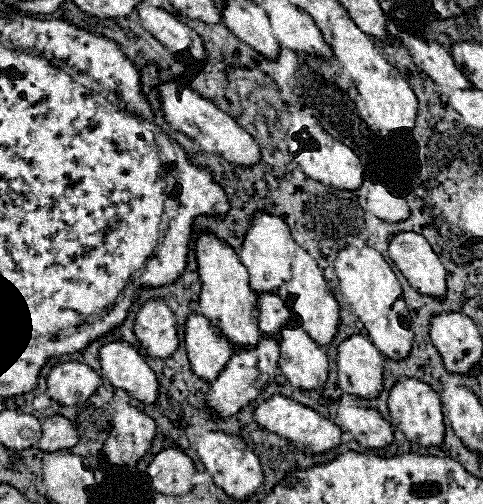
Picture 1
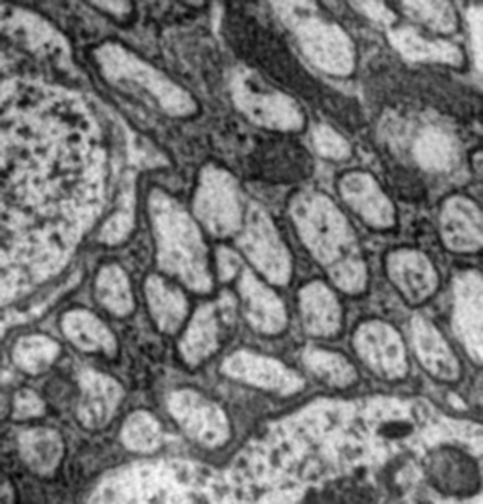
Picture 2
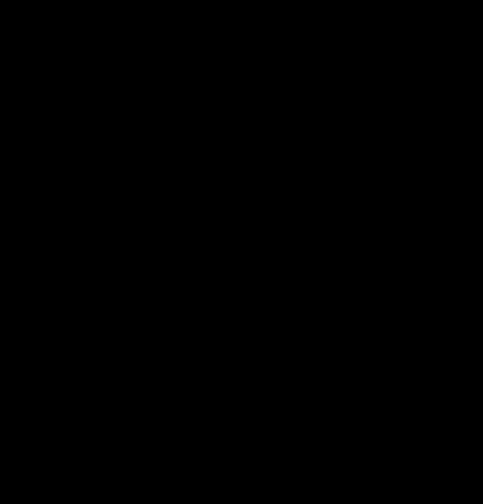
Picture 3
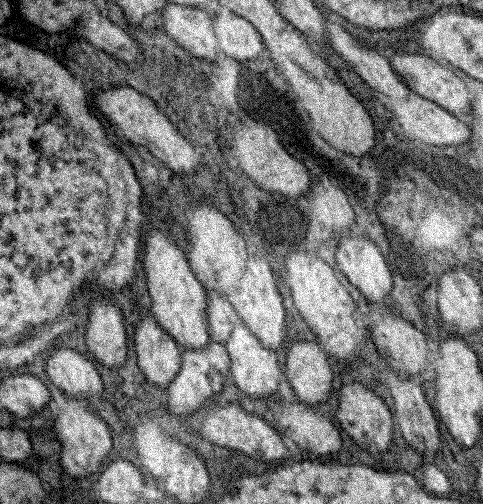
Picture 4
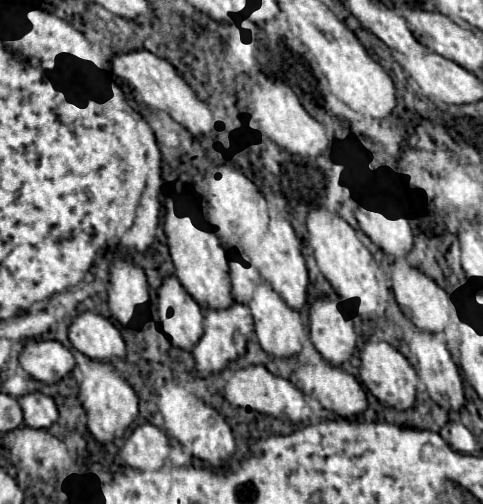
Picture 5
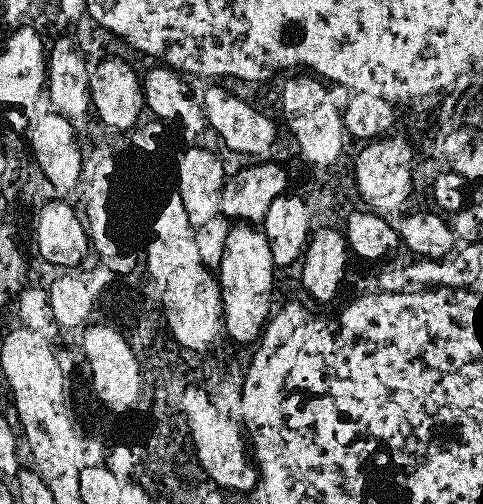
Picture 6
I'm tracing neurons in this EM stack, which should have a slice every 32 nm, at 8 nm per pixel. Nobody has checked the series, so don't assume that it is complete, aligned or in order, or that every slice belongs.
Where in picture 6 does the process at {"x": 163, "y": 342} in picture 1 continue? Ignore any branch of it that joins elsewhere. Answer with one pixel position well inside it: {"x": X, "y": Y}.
{"x": 323, "y": 269}

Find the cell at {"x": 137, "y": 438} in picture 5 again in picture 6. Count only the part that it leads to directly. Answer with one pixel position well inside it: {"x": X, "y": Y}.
{"x": 365, "y": 114}

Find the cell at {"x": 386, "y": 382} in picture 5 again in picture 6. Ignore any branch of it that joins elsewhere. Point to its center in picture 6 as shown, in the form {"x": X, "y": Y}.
{"x": 116, "y": 93}

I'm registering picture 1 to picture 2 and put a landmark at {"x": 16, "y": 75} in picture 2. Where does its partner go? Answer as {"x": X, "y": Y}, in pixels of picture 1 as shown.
{"x": 77, "y": 102}

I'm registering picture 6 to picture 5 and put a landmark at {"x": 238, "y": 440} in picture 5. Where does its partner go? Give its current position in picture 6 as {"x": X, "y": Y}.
{"x": 279, "y": 86}

